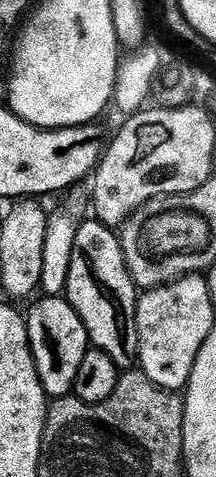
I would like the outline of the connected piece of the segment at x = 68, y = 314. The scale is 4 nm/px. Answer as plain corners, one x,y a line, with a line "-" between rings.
42,296
38,300
39,302
31,308
30,314
25,315
30,351
47,399
64,398
73,391
76,371
80,369
80,363
84,361
87,350
91,349
90,337
80,316
65,297

